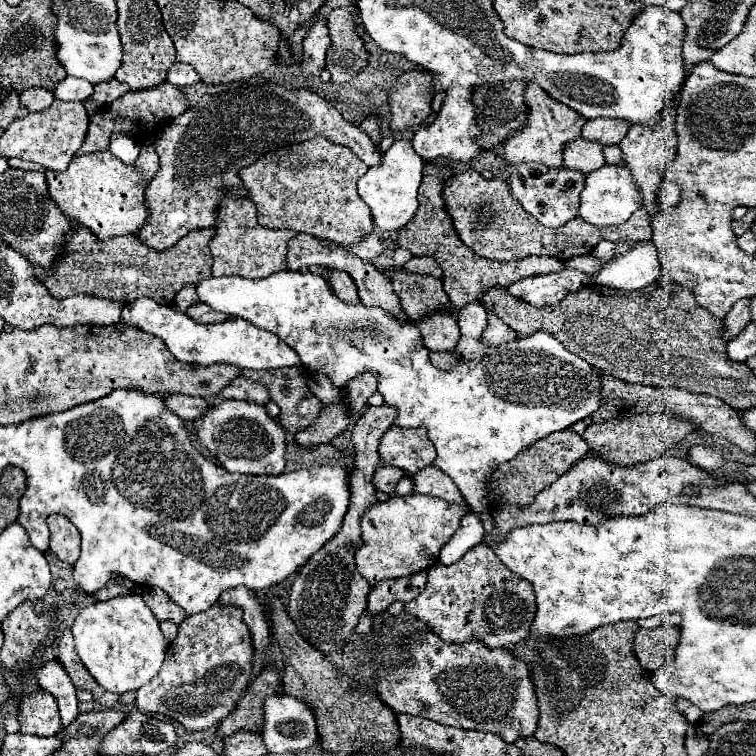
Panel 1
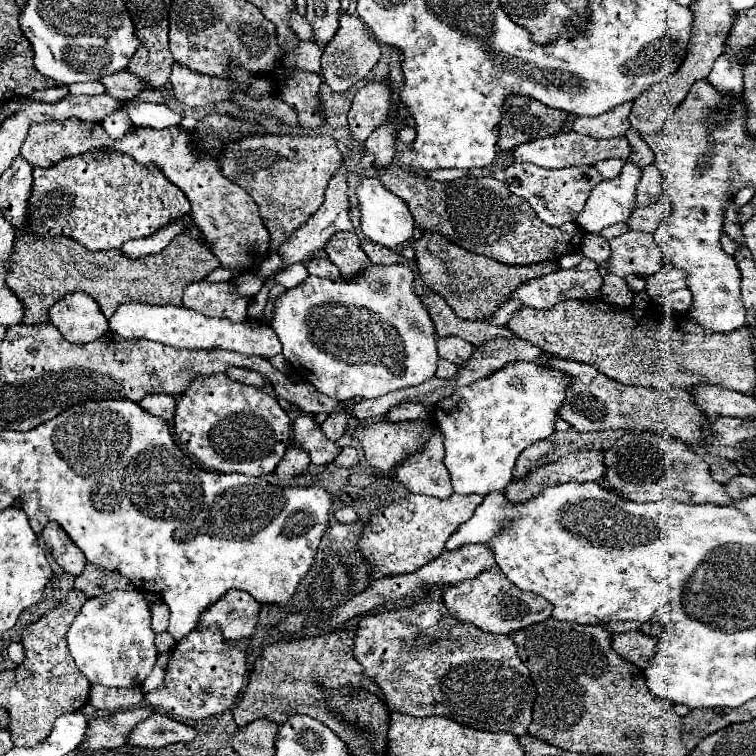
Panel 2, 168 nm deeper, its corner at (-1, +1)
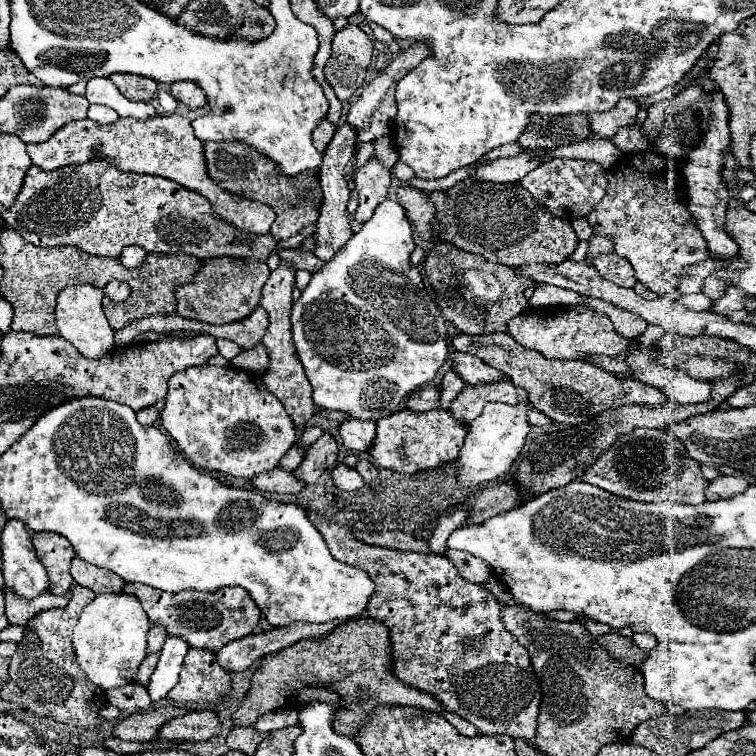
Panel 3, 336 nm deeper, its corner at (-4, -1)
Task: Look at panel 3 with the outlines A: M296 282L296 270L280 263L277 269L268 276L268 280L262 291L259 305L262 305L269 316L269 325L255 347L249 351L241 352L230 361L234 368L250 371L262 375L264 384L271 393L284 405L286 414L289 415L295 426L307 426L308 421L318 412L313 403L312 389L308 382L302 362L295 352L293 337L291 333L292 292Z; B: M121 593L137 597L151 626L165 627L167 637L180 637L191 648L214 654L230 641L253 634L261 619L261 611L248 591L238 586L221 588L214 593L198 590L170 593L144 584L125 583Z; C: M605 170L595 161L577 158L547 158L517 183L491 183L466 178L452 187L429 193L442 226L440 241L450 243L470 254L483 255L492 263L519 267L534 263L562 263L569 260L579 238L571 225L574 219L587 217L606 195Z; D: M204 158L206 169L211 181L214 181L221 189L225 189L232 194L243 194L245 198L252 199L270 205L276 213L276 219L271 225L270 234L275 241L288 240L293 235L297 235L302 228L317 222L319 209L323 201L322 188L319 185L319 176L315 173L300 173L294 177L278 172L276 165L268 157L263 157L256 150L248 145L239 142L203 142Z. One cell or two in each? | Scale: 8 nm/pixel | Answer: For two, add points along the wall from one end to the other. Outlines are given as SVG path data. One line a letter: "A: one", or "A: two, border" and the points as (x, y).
A: two, border (261, 341), (265, 346), (268, 356), (268, 366), (261, 374)
B: one
C: two, border (518, 184), (521, 184), (555, 216), (565, 218), (570, 222)
D: one

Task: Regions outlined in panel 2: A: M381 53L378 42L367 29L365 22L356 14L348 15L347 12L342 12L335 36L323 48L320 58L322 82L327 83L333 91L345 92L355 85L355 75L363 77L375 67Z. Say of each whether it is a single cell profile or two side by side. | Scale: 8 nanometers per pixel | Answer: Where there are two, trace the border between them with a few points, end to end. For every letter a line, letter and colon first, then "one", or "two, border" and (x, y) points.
A: one

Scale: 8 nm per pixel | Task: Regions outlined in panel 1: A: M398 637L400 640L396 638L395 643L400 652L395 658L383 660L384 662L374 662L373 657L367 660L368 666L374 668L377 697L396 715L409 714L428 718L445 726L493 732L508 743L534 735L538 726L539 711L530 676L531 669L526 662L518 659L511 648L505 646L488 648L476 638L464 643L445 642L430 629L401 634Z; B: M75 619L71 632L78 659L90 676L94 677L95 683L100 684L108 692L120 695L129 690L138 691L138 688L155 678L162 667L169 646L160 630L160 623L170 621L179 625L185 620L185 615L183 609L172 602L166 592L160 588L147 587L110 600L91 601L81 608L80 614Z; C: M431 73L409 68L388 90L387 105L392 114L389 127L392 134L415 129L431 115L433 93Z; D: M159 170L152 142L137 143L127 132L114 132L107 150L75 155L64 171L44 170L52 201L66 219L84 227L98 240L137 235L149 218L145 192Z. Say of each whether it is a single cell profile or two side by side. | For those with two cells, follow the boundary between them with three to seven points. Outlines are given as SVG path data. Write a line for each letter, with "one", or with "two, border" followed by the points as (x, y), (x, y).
A: one
B: two, border (142, 590), (143, 601), (159, 623)
C: one
D: two, border (142, 145), (139, 154), (132, 163), (124, 162), (107, 149)

